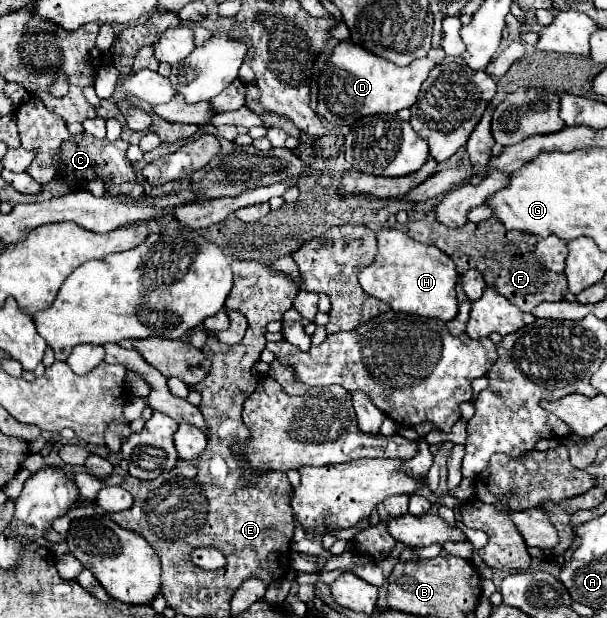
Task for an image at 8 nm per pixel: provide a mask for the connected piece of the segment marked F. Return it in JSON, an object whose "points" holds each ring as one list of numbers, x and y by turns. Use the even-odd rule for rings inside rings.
{"points":[[432,209,426,213,424,219,408,223,408,235,420,243,434,243,440,251,444,251,456,263,458,275,464,275,464,271,468,269,478,269,484,275,486,285,496,287,498,293,508,297,526,313,530,313,542,301,560,301,562,293,568,289,564,273,550,273,538,265,534,257,536,235,502,231,502,223,496,217,490,217,484,223,466,223,464,227,450,229,436,219,436,209],[504,241,516,241,518,245,508,247,502,245]]}

